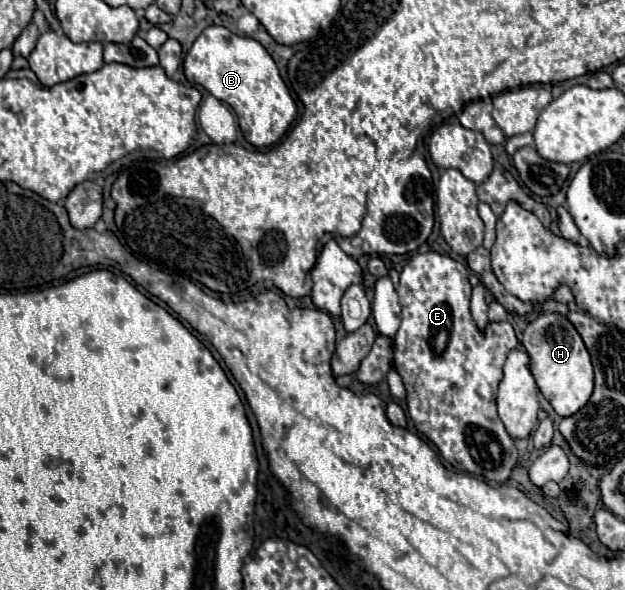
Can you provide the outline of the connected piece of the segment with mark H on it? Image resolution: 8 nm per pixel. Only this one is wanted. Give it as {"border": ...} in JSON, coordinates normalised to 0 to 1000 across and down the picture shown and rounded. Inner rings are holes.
{"border":[[[866,532],[840,556],[834,583],[850,607],[856,647],[885,695],[901,708],[926,698],[949,668],[949,620],[946,603],[917,549],[898,532]]]}

